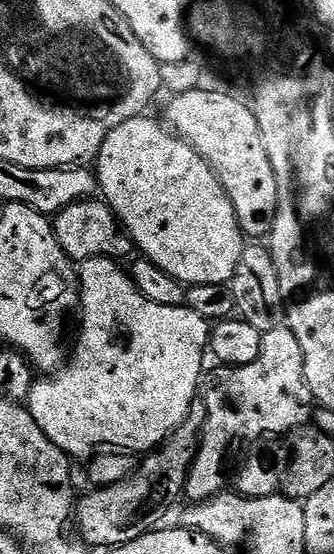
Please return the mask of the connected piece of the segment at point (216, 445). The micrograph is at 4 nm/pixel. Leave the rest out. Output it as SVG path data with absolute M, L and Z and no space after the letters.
M281 325L263 332L262 349L250 365L241 367L221 366L220 371L212 375L212 384L203 392L202 398L206 405L206 421L204 422L204 432L200 435L200 448L196 451L196 456L192 462L192 467L188 470L188 476L182 483L182 491L185 491L191 502L201 503L204 499L212 499L215 495L221 494L224 487L229 486L230 471L228 466L241 458L240 450L248 447L251 443L256 443L259 439L264 439L267 435L287 436L293 431L299 431L305 426L304 423L313 418L314 400L308 382L304 376L304 362L302 361L302 347L298 345L298 339L286 325Z

